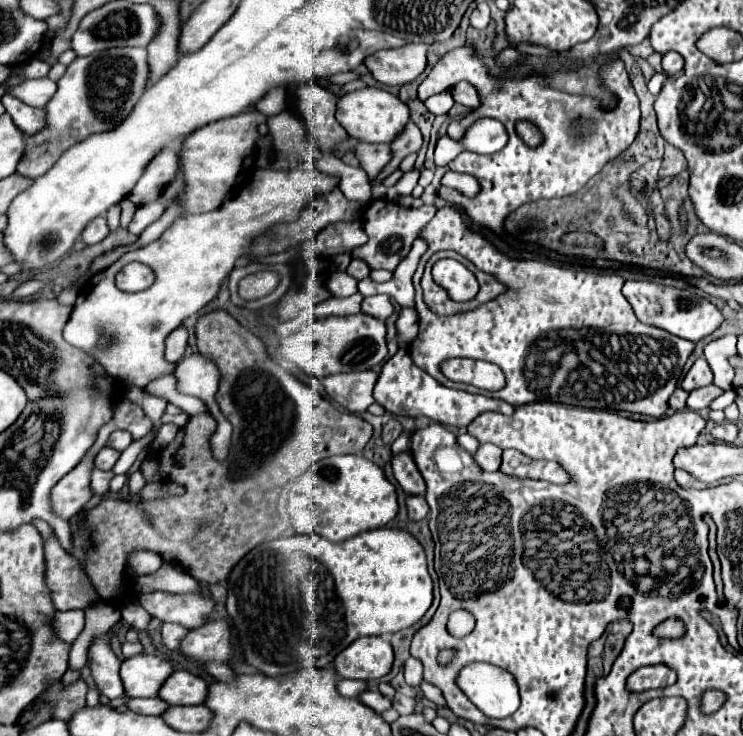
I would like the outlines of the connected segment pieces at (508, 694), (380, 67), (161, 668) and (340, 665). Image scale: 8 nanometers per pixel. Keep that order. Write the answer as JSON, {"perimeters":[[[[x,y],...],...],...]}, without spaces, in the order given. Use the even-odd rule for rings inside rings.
{"perimeters":[[[[474,661],[460,669],[456,681],[462,693],[490,719],[510,717],[520,707],[516,679],[502,667]]],[[[408,43],[398,49],[382,49],[364,63],[372,77],[384,85],[406,85],[414,81],[428,65],[428,45]]],[[[136,655],[122,661],[120,677],[128,697],[156,697],[164,681],[174,673],[170,661],[158,655]]],[[[360,637],[334,659],[334,667],[340,677],[362,681],[384,677],[392,663],[392,645],[382,637]]]]}

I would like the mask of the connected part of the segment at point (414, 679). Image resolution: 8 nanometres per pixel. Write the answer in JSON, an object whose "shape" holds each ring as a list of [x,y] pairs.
{"shape":[[[410,657],[404,665],[404,677],[406,677],[406,683],[412,685],[412,687],[418,687],[422,683],[422,663],[414,657]]]}

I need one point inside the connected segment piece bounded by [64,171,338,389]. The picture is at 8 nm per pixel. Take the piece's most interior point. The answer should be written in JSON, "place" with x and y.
{"place":[190,260]}

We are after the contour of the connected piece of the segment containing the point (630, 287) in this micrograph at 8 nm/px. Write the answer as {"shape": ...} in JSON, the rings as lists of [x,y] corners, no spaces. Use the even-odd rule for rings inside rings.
{"shape":[[[630,279],[630,281],[624,283],[622,293],[624,293],[624,297],[632,305],[636,317],[642,323],[656,325],[656,327],[666,329],[672,335],[678,335],[678,337],[688,339],[692,343],[698,343],[700,339],[704,339],[710,333],[714,333],[722,325],[722,321],[724,321],[720,309],[712,301],[708,301],[706,297],[700,297],[692,289],[666,287],[666,285],[658,285],[654,281],[646,281],[646,279],[644,281]]]}

